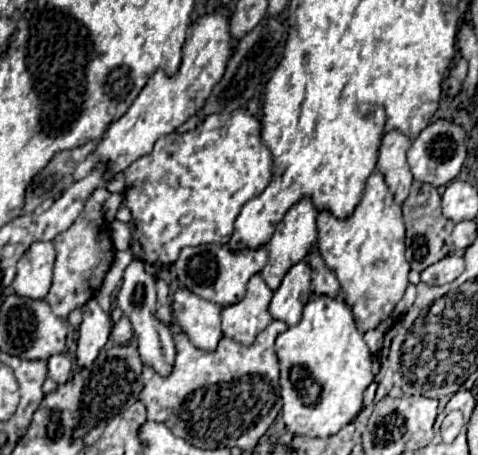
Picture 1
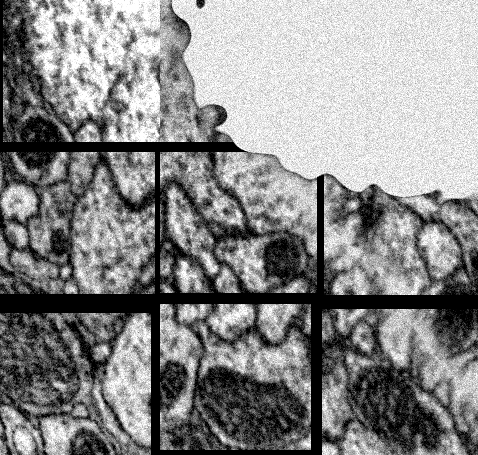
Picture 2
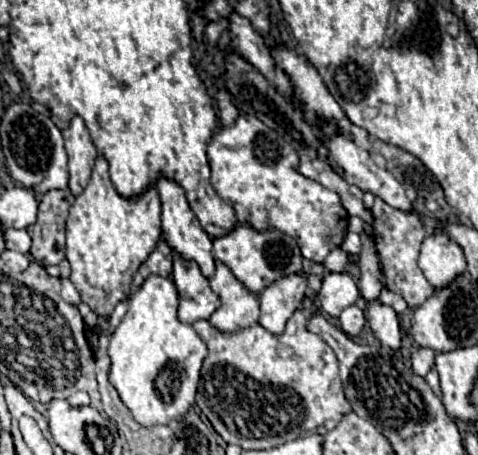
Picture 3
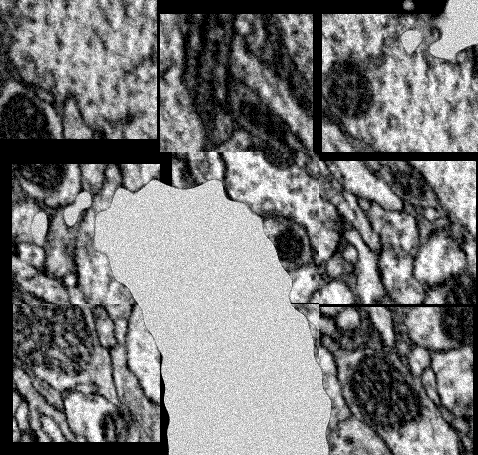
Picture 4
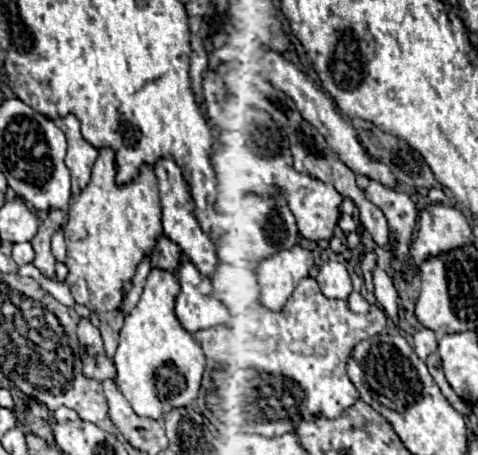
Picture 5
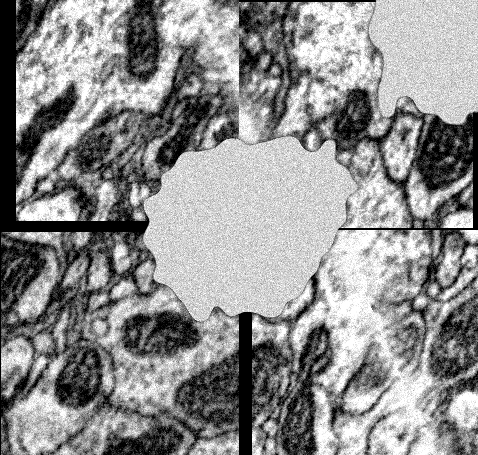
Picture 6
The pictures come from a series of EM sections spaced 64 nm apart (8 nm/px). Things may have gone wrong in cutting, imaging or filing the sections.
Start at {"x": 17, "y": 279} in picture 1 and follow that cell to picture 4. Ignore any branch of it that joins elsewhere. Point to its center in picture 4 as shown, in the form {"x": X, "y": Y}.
{"x": 440, "y": 258}

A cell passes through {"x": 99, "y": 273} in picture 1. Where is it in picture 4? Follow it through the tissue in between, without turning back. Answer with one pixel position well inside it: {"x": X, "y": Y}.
{"x": 401, "y": 241}

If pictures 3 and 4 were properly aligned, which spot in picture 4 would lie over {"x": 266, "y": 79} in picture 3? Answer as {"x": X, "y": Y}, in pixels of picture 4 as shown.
{"x": 260, "y": 93}

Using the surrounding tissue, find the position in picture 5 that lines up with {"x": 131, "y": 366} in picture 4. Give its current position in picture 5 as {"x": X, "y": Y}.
{"x": 118, "y": 389}

